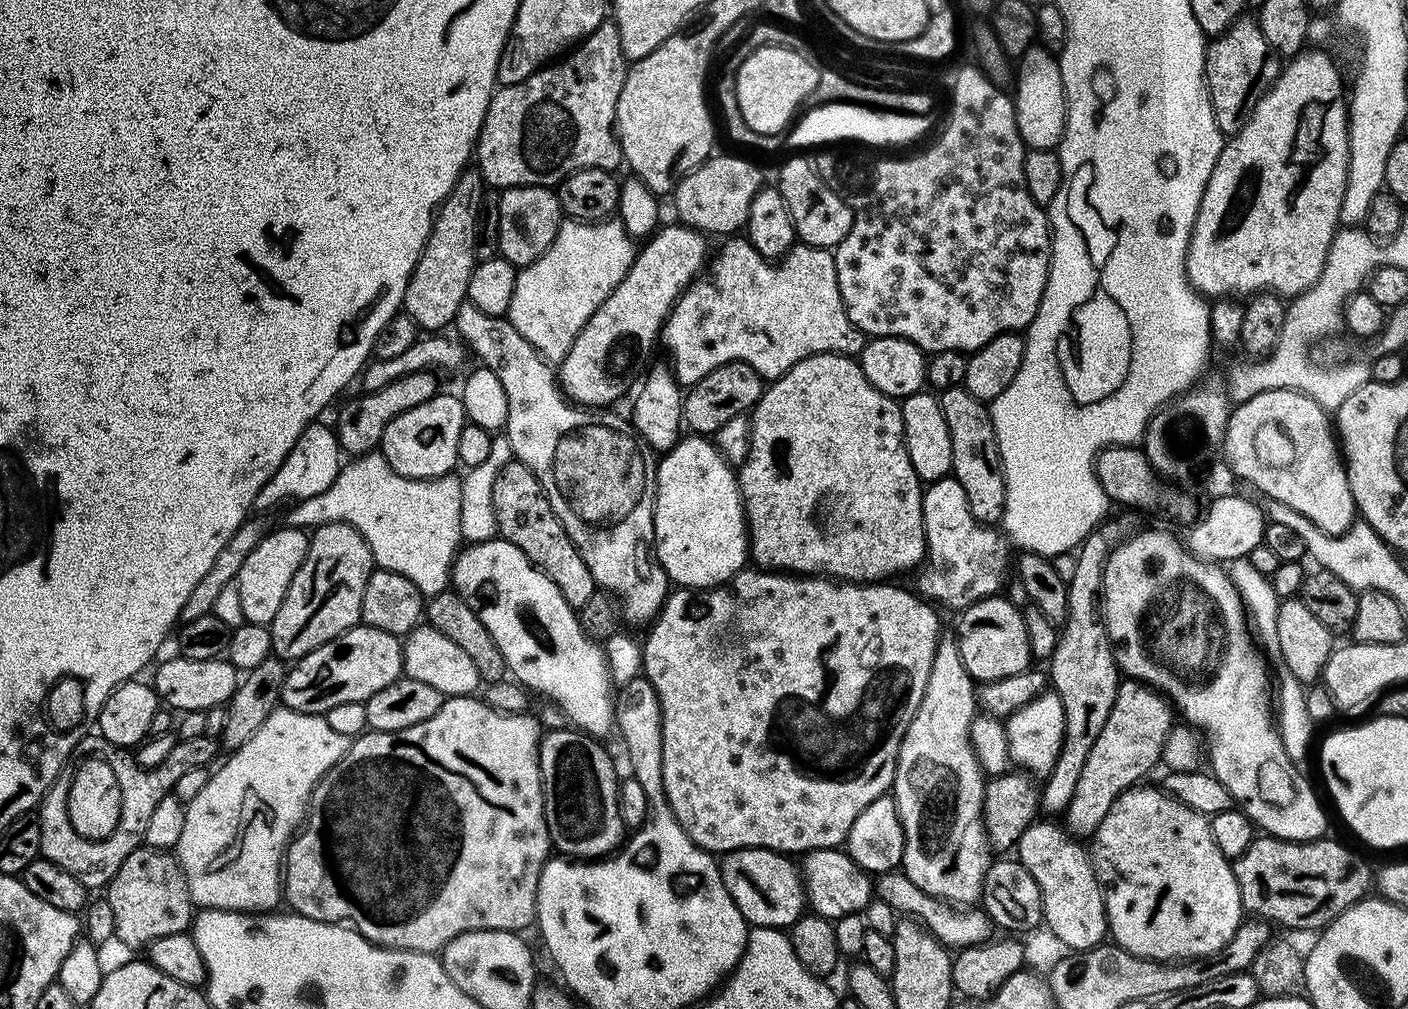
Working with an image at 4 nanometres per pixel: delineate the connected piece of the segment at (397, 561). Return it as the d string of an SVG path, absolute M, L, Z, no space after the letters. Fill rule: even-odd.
M382 454L374 464L378 466L376 470L378 470L378 476L382 474L382 478L380 478L380 488L374 488L374 492L368 496L368 498L370 498L370 530L368 530L368 532L370 532L370 538L364 538L364 540L369 544L375 563L379 565L379 567L410 578L410 582L414 582L414 586L418 586L418 590L423 592L425 597L431 598L437 596L437 594L445 591L445 589L449 587L452 578L452 565L455 564L456 557L462 548L460 532L460 515L462 514L461 477L459 475L456 476L456 474L449 474L447 476L439 476L437 480L411 480L405 476L400 476L389 466L388 462L382 462ZM428 520L430 520L430 556L424 556L424 546L426 546L426 536L424 536L424 532L428 532Z

